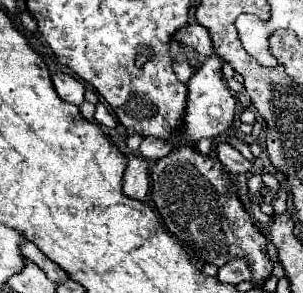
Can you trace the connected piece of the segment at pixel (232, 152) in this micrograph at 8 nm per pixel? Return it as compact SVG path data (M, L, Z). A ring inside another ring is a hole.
M218 144L218 158L230 174L246 174L252 170L252 164L230 144Z

